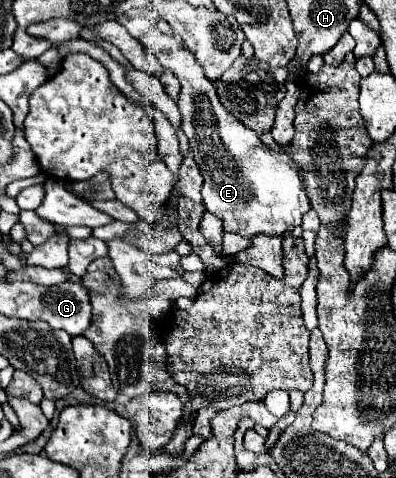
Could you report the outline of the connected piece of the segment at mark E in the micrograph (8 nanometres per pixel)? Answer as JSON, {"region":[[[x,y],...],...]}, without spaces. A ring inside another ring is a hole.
{"region":[[[152,29],[140,37],[140,43],[146,47],[146,51],[150,51],[160,61],[164,69],[170,69],[180,79],[182,93],[178,99],[178,109],[182,113],[182,131],[186,133],[190,141],[192,157],[198,163],[200,173],[204,177],[204,185],[202,185],[204,205],[210,213],[222,219],[224,231],[240,233],[242,237],[252,237],[258,233],[282,235],[284,231],[292,231],[296,225],[300,225],[302,217],[310,209],[310,201],[304,191],[304,179],[302,179],[300,167],[290,157],[284,157],[268,149],[266,145],[262,145],[262,141],[258,139],[254,131],[244,127],[238,119],[234,119],[234,115],[230,115],[224,109],[224,105],[218,101],[216,87],[204,77],[204,71],[196,63],[196,57],[180,41],[164,35],[158,29]]]}

